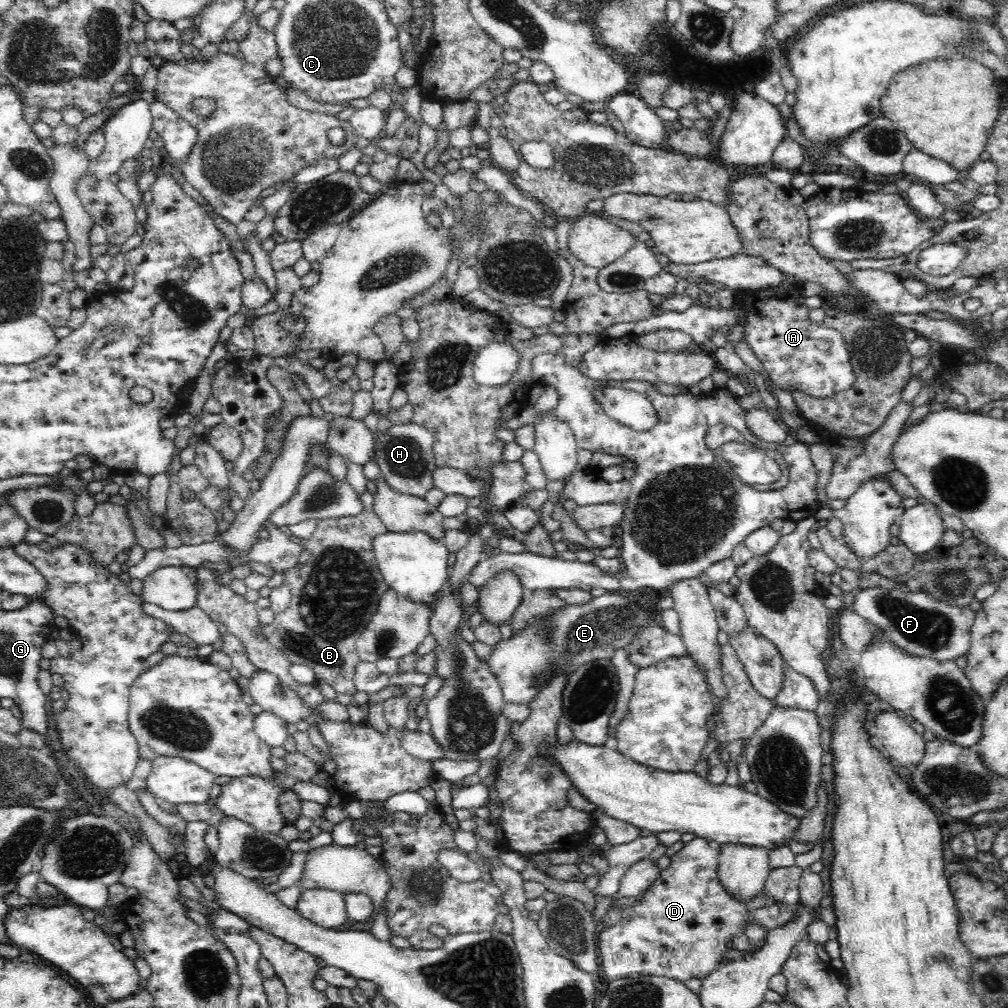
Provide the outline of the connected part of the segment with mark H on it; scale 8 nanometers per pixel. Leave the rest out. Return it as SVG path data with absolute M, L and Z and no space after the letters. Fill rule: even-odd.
M410 421L406 424L392 425L386 431L375 433L373 459L379 466L380 474L388 481L392 489L422 498L428 490L434 488L434 471L438 464L431 456L434 439L430 431Z

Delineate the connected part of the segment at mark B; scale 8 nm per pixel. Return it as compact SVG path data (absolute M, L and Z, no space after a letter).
M365 490L360 496L364 510L358 516L340 516L319 520L316 530L306 542L305 550L310 551L306 564L296 563L285 572L284 585L289 586L291 602L285 612L275 614L271 620L260 621L260 637L272 644L291 661L291 664L306 665L314 671L315 680L324 679L340 694L355 694L354 675L360 662L357 641L376 613L379 601L388 590L373 551L373 540L387 531L386 525L374 512L374 497Z

